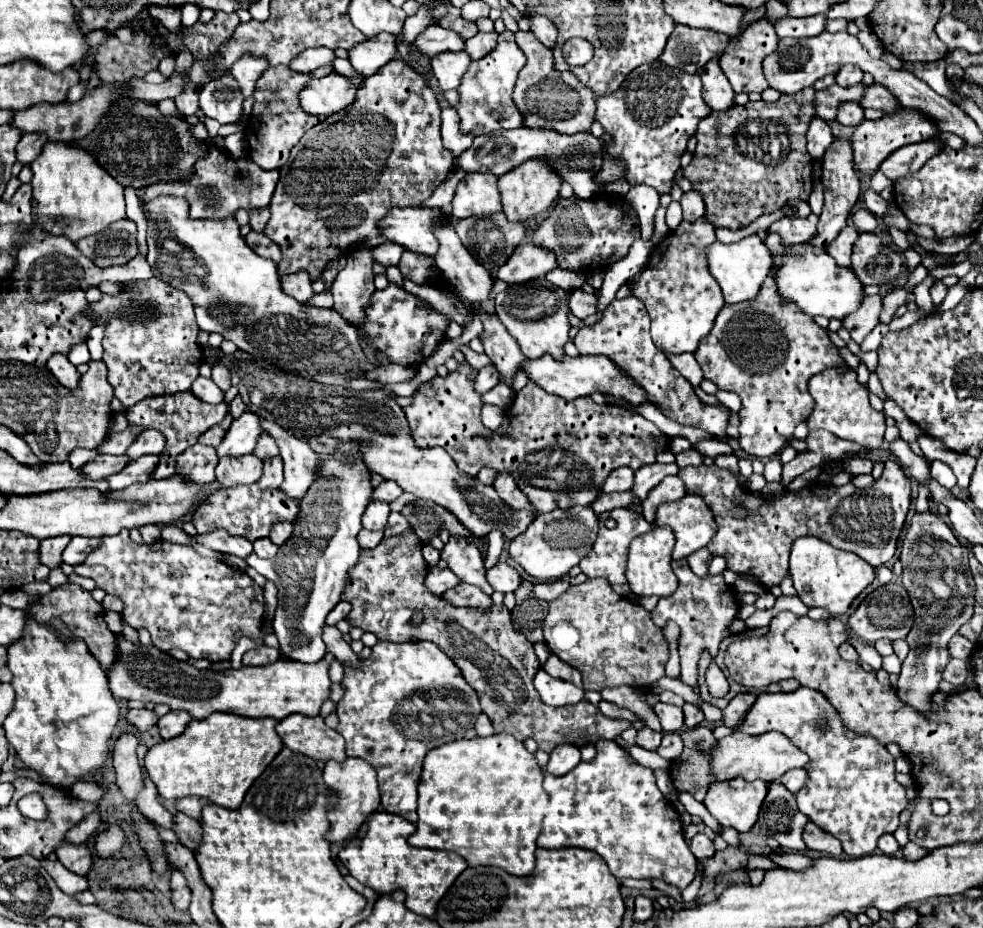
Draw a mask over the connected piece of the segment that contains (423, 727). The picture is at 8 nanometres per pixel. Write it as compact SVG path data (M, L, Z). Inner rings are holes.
M378 641L372 649L372 655L362 661L360 667L344 667L344 697L338 701L336 711L340 723L336 731L346 739L346 755L360 757L368 761L376 773L380 783L382 807L386 813L400 815L410 823L416 823L416 785L422 773L424 755L430 749L436 749L444 743L458 741L466 735L468 729L474 727L480 711L476 691L464 681L460 669L454 665L450 657L446 657L434 643L386 643Z

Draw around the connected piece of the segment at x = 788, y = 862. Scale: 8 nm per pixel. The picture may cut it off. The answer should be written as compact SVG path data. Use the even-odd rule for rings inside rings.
M784 851L784 853L770 853L768 855L770 861L778 867L786 867L786 869L794 869L794 871L800 871L800 869L806 869L810 865L810 857L802 855L802 853L792 853L792 851Z

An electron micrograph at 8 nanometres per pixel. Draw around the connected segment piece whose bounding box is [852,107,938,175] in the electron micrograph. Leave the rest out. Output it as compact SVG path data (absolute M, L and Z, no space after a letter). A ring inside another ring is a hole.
M900 107L894 113L886 113L884 117L870 121L864 119L862 125L856 127L854 137L852 137L852 149L854 149L854 163L858 165L860 173L864 175L872 175L874 171L878 171L880 163L896 149L910 145L910 143L918 143L918 141L928 141L930 137L938 135L938 127L936 121L926 117L926 113L918 111L918 109L906 109Z

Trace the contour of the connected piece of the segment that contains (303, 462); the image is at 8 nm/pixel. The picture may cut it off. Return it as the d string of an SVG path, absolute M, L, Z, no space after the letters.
M266 419L260 421L262 421L262 431L278 441L280 457L284 459L284 483L280 485L280 489L290 499L296 501L302 499L316 477L316 467L318 467L316 453L310 449L306 439L298 439L288 431L282 431L272 421Z

